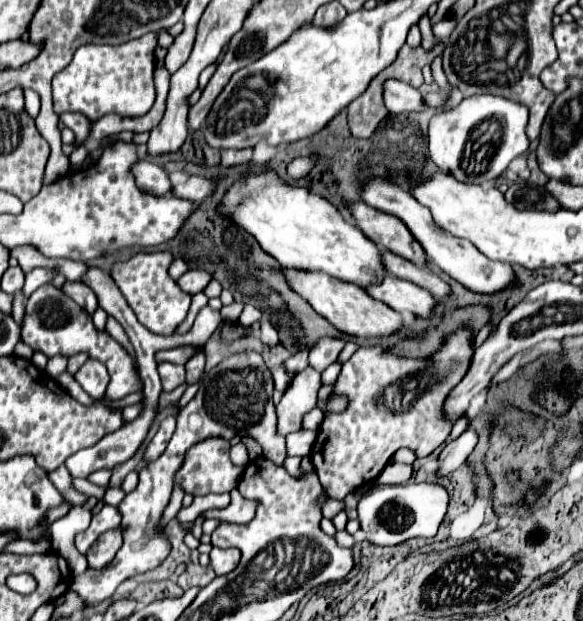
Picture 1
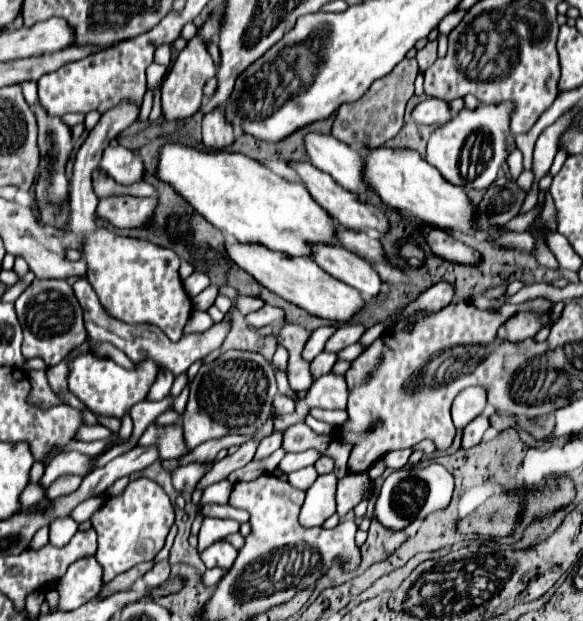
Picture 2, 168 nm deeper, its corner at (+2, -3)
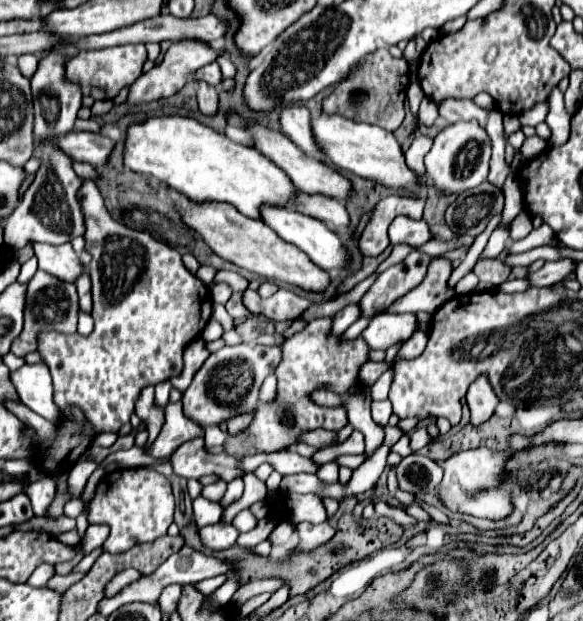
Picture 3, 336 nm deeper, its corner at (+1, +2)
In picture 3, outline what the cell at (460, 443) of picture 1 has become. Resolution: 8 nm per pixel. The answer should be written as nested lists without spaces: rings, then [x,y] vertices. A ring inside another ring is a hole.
[[[479,375],[469,385],[469,391],[467,391],[465,399],[467,399],[467,405],[471,409],[471,423],[475,423],[475,425],[487,421],[493,415],[497,403],[499,403],[487,375]]]

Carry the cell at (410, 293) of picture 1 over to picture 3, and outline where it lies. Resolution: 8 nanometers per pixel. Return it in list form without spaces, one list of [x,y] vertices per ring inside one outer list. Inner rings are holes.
[[[265,205],[265,207],[261,207],[261,221],[265,225],[269,225],[283,241],[287,241],[287,243],[299,247],[301,251],[305,251],[305,255],[309,255],[309,259],[313,259],[313,263],[319,265],[325,271],[337,269],[337,267],[345,267],[349,263],[349,253],[347,253],[347,249],[343,249],[343,243],[337,237],[337,233],[331,231],[319,219],[313,219],[309,215],[291,211],[287,207],[269,207],[269,205]]]

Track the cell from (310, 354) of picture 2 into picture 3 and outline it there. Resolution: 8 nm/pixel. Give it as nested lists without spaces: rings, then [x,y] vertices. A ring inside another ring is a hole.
[[[351,303],[349,307],[345,307],[345,309],[341,309],[337,315],[335,315],[335,321],[333,321],[333,331],[335,333],[345,333],[345,329],[347,327],[351,327],[357,319],[361,317],[361,307],[359,307],[359,303]]]

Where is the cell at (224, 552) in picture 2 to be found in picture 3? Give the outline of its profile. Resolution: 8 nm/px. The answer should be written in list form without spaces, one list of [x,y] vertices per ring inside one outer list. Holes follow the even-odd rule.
[[[219,521],[219,523],[213,523],[213,525],[201,527],[199,535],[201,535],[201,541],[203,541],[205,547],[209,547],[213,551],[223,551],[237,541],[239,531],[235,529],[233,523]]]

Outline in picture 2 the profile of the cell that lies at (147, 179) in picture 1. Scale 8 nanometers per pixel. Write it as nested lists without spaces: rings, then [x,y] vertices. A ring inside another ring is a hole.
[[[108,146],[100,160],[100,168],[124,186],[140,182],[146,172],[142,158],[124,146]]]

